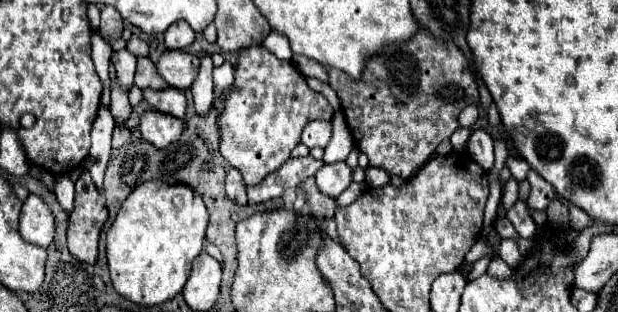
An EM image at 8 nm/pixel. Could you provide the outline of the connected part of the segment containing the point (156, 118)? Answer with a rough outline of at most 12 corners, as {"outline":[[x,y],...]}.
{"outline":[[146,110],[142,138],[170,146],[184,130],[182,120]]}

